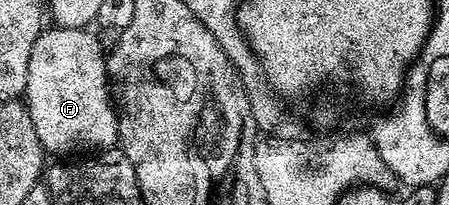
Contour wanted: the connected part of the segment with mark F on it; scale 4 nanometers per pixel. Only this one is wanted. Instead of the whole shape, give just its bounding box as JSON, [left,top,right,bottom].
[24,26,119,155]

